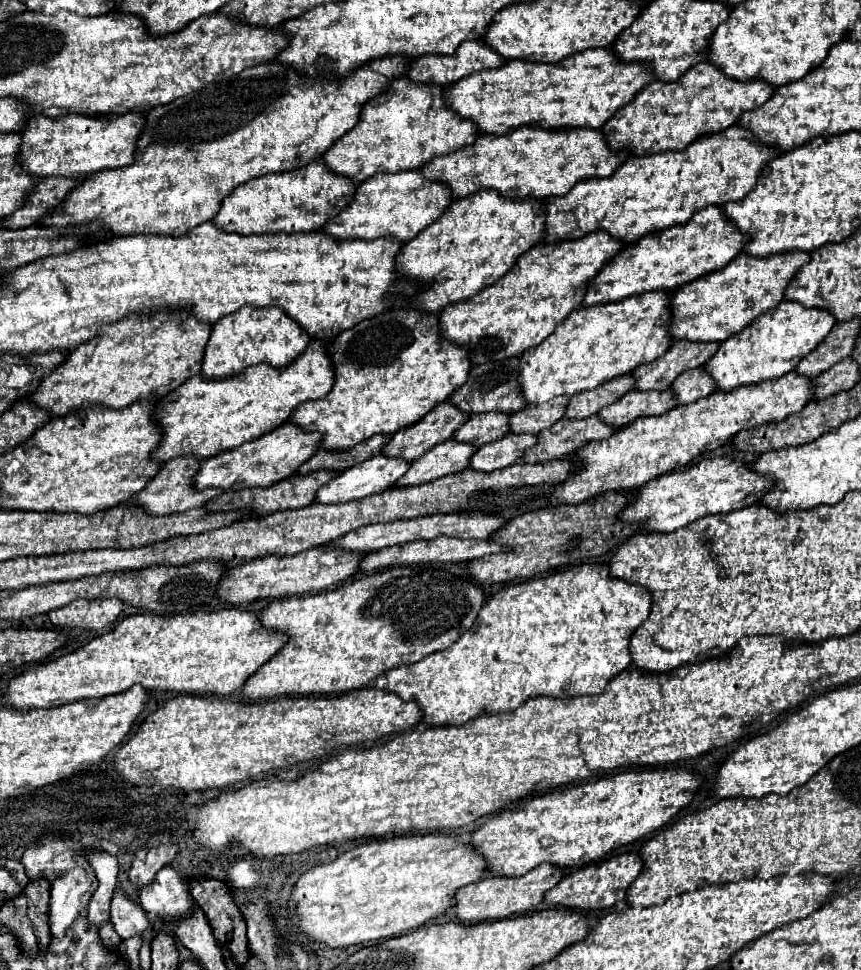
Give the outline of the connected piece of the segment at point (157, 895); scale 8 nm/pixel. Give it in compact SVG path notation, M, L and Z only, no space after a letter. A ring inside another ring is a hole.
M172 867L158 871L154 883L140 889L140 905L146 913L174 921L194 913L194 901Z

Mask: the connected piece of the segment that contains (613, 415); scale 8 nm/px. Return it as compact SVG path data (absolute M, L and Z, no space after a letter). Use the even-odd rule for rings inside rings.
M630 391L626 397L620 397L614 401L614 405L608 405L598 413L606 425L622 427L626 423L632 423L638 417L650 417L650 415L662 415L668 409L676 407L676 401L672 393L668 391Z

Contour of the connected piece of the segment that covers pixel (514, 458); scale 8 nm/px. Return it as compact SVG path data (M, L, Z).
M508 433L506 437L476 449L474 457L470 459L470 469L490 473L494 469L504 469L508 465L514 465L520 461L524 449L532 447L534 443L536 443L534 435Z

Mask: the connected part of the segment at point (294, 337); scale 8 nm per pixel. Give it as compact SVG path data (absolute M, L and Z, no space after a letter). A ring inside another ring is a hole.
M242 307L212 325L210 339L204 349L202 373L208 379L226 379L240 373L248 365L268 363L272 367L290 365L308 347L310 335L278 307Z

